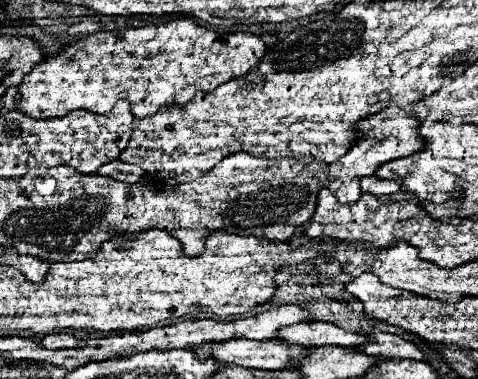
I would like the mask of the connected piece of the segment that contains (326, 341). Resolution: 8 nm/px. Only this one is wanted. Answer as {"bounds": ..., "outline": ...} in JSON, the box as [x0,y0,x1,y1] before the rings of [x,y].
{"bounds":[279,321,365,347],"outline":[[[309,321],[309,323],[297,323],[293,327],[285,327],[279,339],[289,343],[305,343],[305,347],[323,347],[323,345],[357,347],[365,343],[365,335],[345,331],[325,321]]]}

